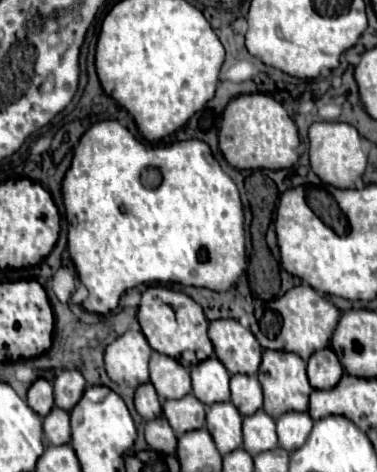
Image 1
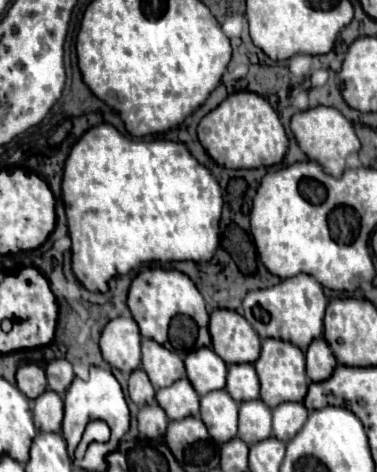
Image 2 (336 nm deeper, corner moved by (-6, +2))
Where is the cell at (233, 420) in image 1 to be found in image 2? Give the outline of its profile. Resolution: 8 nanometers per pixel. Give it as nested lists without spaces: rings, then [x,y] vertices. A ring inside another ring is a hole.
[[[214,390],[200,396],[202,422],[208,434],[218,444],[232,440],[238,432],[238,404],[230,398],[226,390]]]

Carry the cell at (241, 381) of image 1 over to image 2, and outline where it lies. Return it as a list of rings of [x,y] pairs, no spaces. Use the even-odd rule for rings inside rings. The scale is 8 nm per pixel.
[[[232,364],[232,366],[228,366],[226,390],[238,404],[258,398],[260,382],[258,382],[254,366],[252,364]]]

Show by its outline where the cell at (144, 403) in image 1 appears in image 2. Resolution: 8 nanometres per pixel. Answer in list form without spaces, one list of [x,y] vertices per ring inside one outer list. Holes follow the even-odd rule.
[[[136,368],[130,378],[128,378],[128,394],[132,398],[134,404],[144,406],[144,404],[152,404],[154,402],[154,394],[156,390],[152,388],[146,372],[142,368]]]

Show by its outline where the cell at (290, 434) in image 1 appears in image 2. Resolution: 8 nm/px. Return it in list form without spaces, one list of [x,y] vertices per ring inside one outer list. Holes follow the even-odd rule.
[[[302,402],[280,404],[280,408],[272,410],[272,432],[278,440],[288,442],[304,426],[306,418],[308,418],[308,410],[304,408]]]

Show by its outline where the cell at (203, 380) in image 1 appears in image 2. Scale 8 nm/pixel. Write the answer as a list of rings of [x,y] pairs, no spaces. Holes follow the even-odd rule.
[[[208,346],[190,352],[184,360],[186,376],[192,388],[204,396],[212,390],[222,390],[226,386],[226,364],[224,360]]]

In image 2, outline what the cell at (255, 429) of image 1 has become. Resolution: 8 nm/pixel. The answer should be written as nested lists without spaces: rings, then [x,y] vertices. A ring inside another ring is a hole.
[[[248,400],[240,404],[238,438],[248,446],[272,436],[272,412],[262,400]]]

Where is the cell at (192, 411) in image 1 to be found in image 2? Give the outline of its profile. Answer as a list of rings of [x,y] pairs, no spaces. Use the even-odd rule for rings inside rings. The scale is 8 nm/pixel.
[[[180,378],[172,386],[158,388],[156,402],[170,420],[182,420],[186,416],[200,414],[200,396],[192,384],[188,384],[188,378]]]

